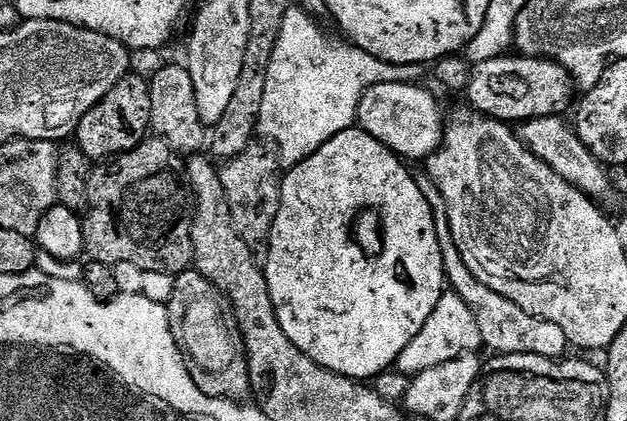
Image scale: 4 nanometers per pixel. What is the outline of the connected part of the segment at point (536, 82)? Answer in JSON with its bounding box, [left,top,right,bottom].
[465,54,573,122]

